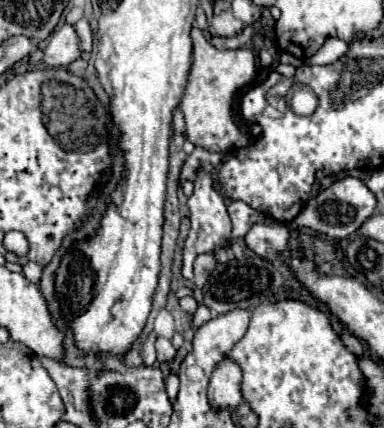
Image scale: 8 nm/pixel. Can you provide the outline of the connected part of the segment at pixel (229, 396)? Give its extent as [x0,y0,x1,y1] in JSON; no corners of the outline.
[208,357,242,409]

